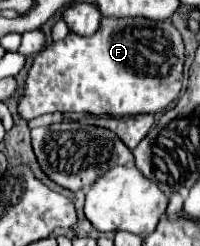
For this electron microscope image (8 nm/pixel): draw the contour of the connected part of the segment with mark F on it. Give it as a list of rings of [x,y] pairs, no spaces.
[[[104,17],[100,29],[92,37],[70,33],[64,41],[56,41],[40,51],[28,71],[24,97],[18,105],[18,113],[24,119],[32,119],[44,113],[106,113],[106,115],[138,115],[164,111],[180,93],[184,69],[184,43],[176,27],[168,21],[150,21],[142,17],[112,19]]]

